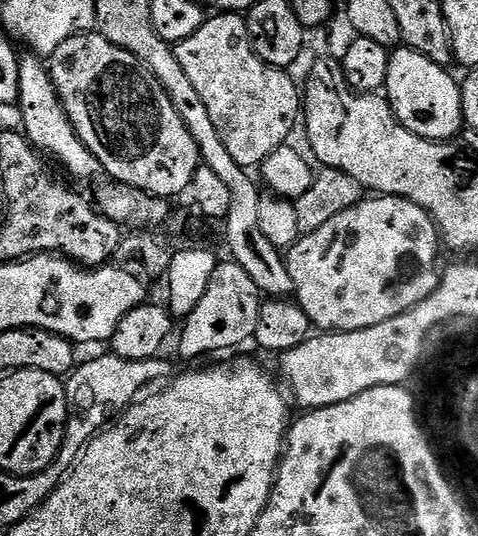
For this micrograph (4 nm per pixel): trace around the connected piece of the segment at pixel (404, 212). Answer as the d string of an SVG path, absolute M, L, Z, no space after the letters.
M371 195L341 211L341 215L333 215L325 227L302 234L286 250L285 260L289 267L289 279L293 279L294 296L305 315L309 315L312 326L328 333L344 333L385 323L385 319L393 319L433 295L441 276L440 270L435 270L439 249L439 229L431 214L404 197Z

